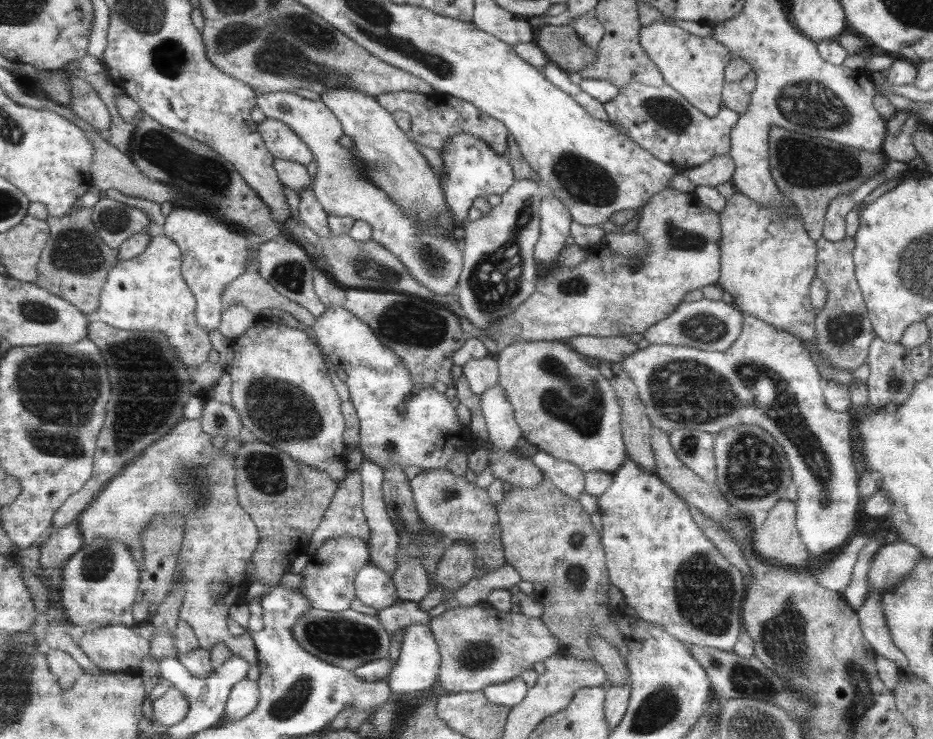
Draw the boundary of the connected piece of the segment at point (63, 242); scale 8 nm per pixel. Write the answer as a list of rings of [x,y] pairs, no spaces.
[[[78,207],[75,211],[72,208],[66,215],[49,216],[45,220],[49,224],[50,232],[36,266],[38,279],[34,281],[38,288],[60,296],[86,316],[98,308],[99,297],[106,285],[108,274],[119,263],[119,252],[110,248],[98,236],[91,214],[90,208]]]

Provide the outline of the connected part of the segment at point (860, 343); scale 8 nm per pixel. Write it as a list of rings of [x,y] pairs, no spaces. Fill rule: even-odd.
[[[820,237],[816,242],[816,276],[826,289],[828,296],[826,304],[817,311],[814,328],[816,328],[815,341],[821,357],[827,360],[827,365],[833,369],[850,369],[861,367],[867,362],[870,343],[876,336],[870,323],[868,309],[862,297],[857,279],[855,278],[855,265],[852,256],[855,240],[844,237],[842,240],[830,242]]]

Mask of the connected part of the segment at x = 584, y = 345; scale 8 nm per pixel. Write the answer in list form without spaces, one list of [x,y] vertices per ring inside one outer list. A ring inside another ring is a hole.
[[[576,335],[562,340],[589,361],[606,360],[618,362],[638,350],[637,338],[624,336],[584,336]]]

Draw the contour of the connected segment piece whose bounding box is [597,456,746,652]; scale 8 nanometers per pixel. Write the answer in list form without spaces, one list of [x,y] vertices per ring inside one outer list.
[[[626,458],[613,473],[613,482],[597,499],[602,528],[601,543],[611,584],[620,587],[623,598],[636,611],[637,619],[663,628],[687,644],[716,647],[733,652],[742,631],[741,610],[746,577],[716,548],[690,514],[688,504],[667,484]]]

